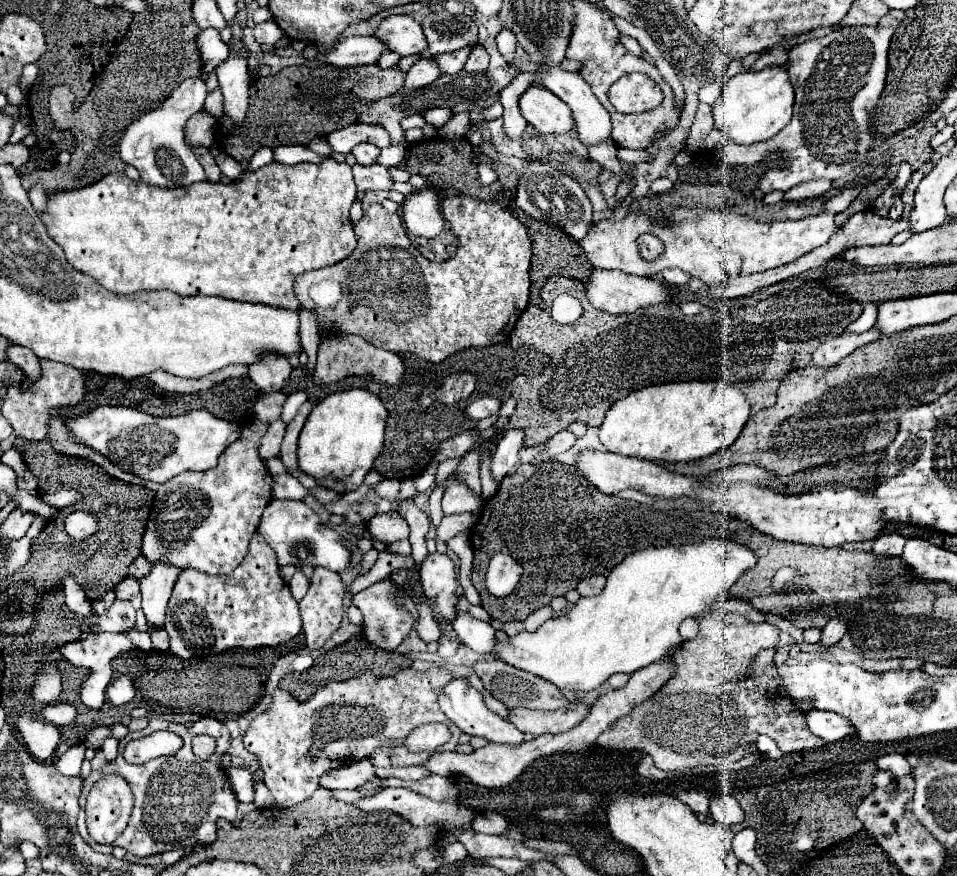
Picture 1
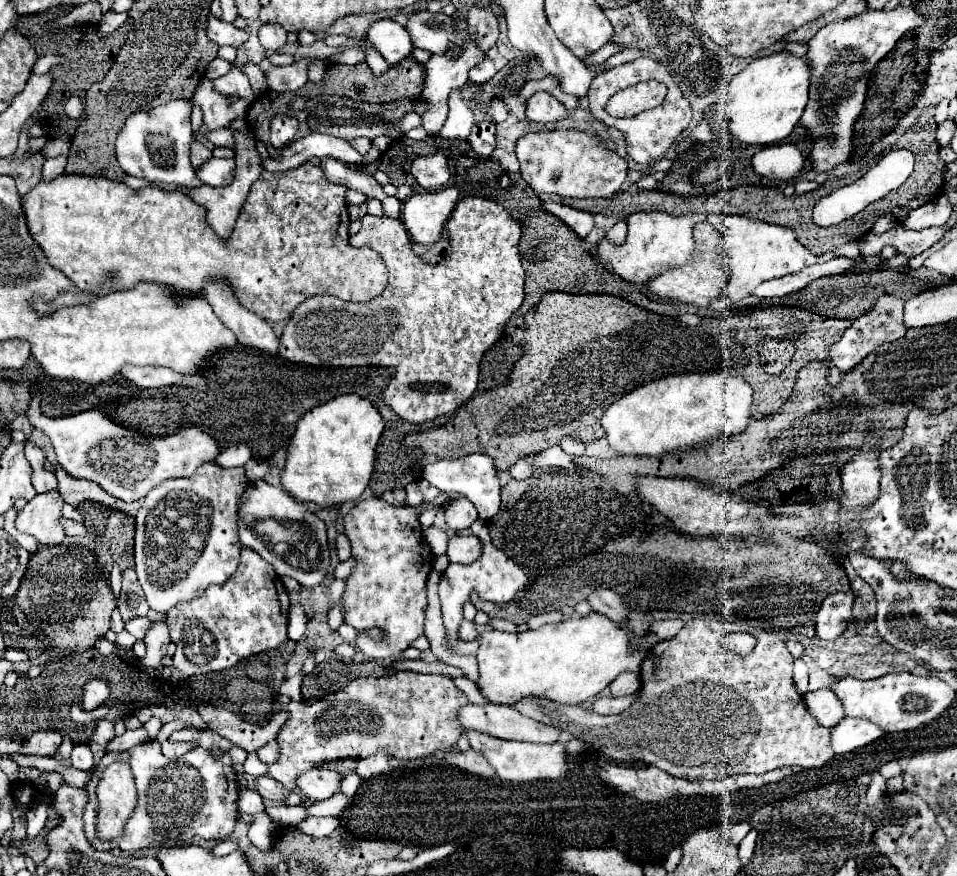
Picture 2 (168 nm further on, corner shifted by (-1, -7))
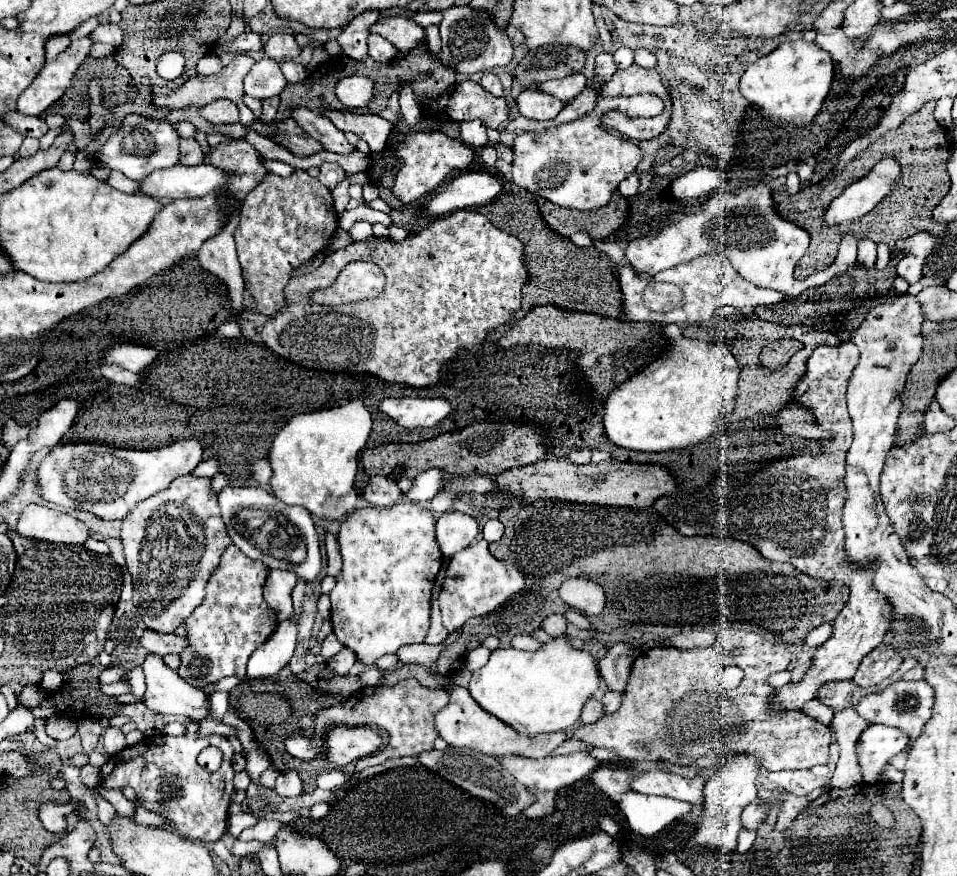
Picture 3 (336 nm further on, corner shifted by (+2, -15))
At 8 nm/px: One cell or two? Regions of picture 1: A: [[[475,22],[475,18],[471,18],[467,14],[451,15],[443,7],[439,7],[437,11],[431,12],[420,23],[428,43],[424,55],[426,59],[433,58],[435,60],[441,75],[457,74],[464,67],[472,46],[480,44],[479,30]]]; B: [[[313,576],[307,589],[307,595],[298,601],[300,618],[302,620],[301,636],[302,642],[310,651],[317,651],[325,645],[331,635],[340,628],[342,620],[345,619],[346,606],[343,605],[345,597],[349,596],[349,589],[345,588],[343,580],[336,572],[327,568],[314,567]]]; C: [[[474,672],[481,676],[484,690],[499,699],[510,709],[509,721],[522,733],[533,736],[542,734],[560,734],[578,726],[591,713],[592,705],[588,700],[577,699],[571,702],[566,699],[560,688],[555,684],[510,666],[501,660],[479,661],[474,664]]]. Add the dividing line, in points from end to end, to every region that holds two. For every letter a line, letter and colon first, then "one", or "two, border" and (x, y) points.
A: two, border (471, 46), (438, 53), (433, 58)
B: one
C: two, border (570, 704), (549, 710), (527, 707), (510, 709)

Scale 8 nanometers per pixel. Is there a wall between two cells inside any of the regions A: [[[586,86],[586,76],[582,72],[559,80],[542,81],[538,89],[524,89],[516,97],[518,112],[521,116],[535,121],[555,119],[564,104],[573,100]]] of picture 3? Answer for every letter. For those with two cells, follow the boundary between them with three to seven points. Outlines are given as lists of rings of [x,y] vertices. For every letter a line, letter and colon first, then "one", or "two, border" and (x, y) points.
A: two, border (537, 90), (557, 98), (563, 104)

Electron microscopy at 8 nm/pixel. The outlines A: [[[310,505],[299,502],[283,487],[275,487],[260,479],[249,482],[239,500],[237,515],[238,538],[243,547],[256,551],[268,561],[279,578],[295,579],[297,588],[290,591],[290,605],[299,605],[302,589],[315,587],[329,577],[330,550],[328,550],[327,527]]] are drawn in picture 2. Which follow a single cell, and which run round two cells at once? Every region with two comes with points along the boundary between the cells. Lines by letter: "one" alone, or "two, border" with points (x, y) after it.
A: one

